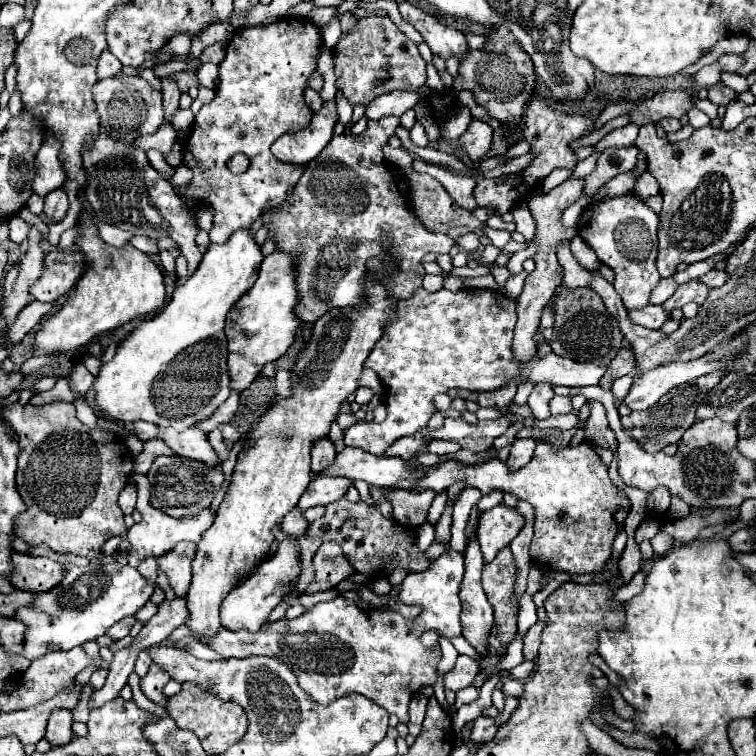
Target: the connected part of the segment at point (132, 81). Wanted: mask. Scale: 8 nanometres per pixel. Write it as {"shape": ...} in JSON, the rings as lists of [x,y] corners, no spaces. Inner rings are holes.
{"shape":[[[118,73],[114,77],[100,79],[94,85],[92,95],[94,95],[96,111],[100,115],[102,133],[112,135],[112,139],[132,143],[140,135],[150,135],[154,131],[158,131],[158,127],[164,121],[162,93],[152,89],[148,85],[148,81],[144,81],[142,77],[126,77],[126,75]]]}

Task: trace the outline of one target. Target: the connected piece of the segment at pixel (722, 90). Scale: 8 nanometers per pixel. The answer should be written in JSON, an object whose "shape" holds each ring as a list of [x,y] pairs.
{"shape":[[[716,83],[716,85],[710,89],[708,99],[710,99],[712,103],[716,103],[716,105],[728,105],[730,101],[736,101],[734,95],[736,95],[736,93],[734,93],[730,87],[726,87],[724,83]]]}

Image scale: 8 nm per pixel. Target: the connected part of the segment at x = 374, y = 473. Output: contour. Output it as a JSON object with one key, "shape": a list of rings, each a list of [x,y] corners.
{"shape":[[[344,447],[322,475],[364,479],[376,487],[392,487],[396,481],[406,479],[412,473],[414,469],[410,469],[406,461],[398,457],[380,457],[370,455],[368,451],[358,451],[358,447]]]}

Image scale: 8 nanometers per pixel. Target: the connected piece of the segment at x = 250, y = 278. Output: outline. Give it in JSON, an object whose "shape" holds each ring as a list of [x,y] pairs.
{"shape":[[[250,229],[236,231],[222,245],[210,243],[198,269],[192,273],[190,279],[184,281],[184,285],[178,285],[174,289],[174,295],[170,303],[162,309],[162,313],[156,313],[154,319],[142,321],[118,345],[116,357],[100,367],[100,375],[94,379],[96,409],[112,421],[134,423],[142,419],[160,427],[174,427],[178,431],[188,429],[190,425],[196,425],[198,421],[210,417],[230,395],[230,377],[226,369],[228,351],[224,335],[226,315],[234,307],[234,303],[254,285],[262,259],[262,251],[256,245],[254,233]]]}

